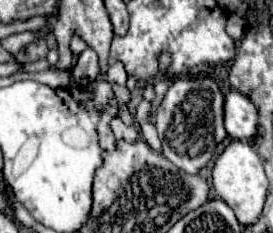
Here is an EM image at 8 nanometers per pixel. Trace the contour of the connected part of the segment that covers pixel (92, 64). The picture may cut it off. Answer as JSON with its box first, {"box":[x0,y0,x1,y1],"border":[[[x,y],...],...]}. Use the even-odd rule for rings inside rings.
{"box":[72,48,98,84],"border":[[[86,48],[72,70],[72,78],[80,84],[89,84],[96,80],[96,76],[98,76],[98,56],[92,48]]]}

